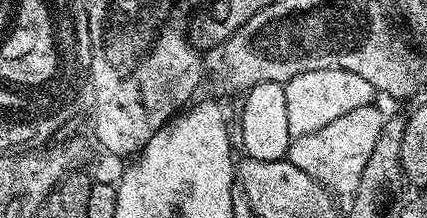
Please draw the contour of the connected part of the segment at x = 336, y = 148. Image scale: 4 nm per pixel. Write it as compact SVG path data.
M375 104L359 107L323 127L313 134L299 135L292 139L287 148L286 159L299 170L313 177L316 183L329 189L336 197L354 199L360 186L361 174L365 170L373 149L377 146L386 115Z

